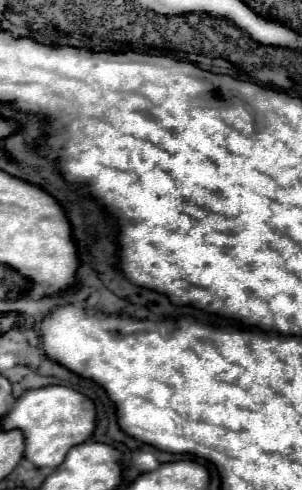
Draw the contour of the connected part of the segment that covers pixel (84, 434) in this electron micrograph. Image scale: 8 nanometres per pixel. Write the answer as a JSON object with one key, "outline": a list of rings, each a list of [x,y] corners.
{"outline":[[[45,386],[37,390],[27,390],[21,400],[5,416],[1,424],[3,430],[19,428],[25,436],[25,458],[37,468],[57,468],[65,460],[69,448],[83,444],[95,432],[97,406],[85,394],[67,386]]]}

